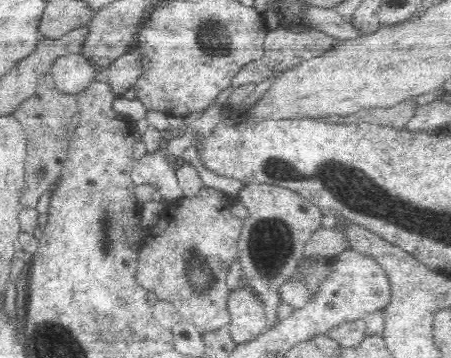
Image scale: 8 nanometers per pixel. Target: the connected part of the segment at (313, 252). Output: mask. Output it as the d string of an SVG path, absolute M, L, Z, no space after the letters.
M321 226L309 239L304 249L303 260L339 255L350 248L348 239L342 231Z

